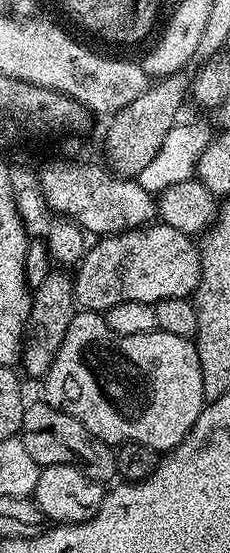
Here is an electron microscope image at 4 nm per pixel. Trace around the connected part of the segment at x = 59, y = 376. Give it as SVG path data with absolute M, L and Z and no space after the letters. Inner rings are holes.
M77 311L74 319L70 319L66 339L62 339L62 347L58 347L58 355L42 381L43 400L78 419L90 435L110 446L119 447L133 441L157 451L175 449L186 439L206 404L195 344L187 337L159 331L115 333L100 317L103 316L96 311Z

